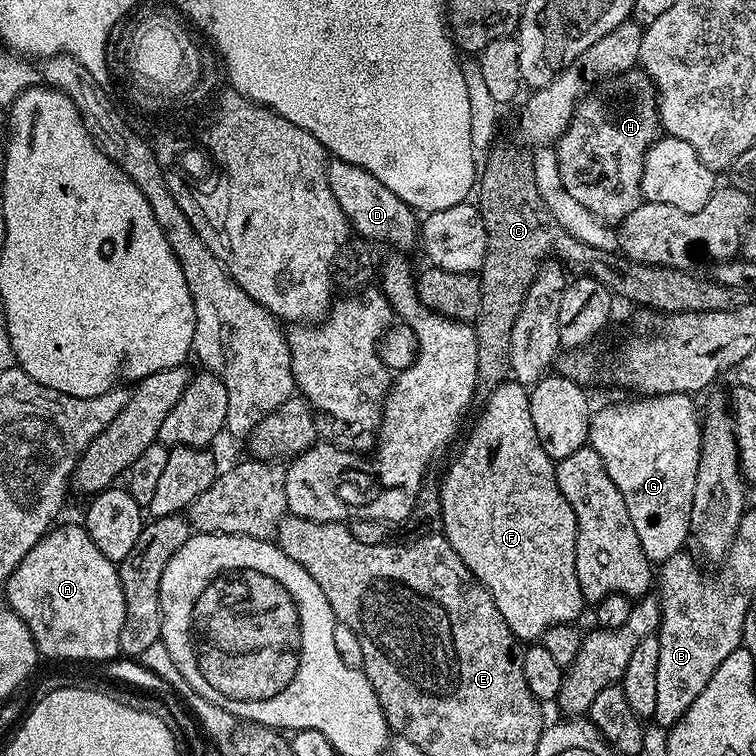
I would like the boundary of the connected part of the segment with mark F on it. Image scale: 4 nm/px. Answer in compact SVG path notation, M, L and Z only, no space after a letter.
M505 382L499 384L493 392L487 393L488 401L484 404L484 413L476 420L476 425L472 428L472 433L468 436L468 441L464 444L464 449L460 452L460 457L453 462L445 474L444 480L439 481L440 486L440 516L444 519L442 535L454 546L458 558L466 562L466 566L482 582L482 586L488 588L488 593L494 598L494 606L498 606L498 614L506 618L510 630L520 642L536 642L543 637L546 630L555 624L571 624L579 621L579 616L583 614L586 601L580 583L578 582L578 570L576 569L576 519L574 510L562 498L562 490L558 490L555 471L549 470L550 461L547 454L542 450L542 446L536 437L534 430L534 418L530 418L530 402L528 401L529 389L525 385L515 382Z

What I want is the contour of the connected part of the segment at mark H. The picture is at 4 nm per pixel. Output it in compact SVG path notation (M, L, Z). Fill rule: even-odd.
M637 74L632 81L626 79L628 78L621 79L621 84L616 84L613 88L593 87L576 104L568 128L554 144L558 174L562 174L562 186L566 186L570 198L582 202L582 206L593 212L597 220L605 222L624 220L641 204L640 179L644 169L644 159L649 146L662 136L658 96L648 77Z

